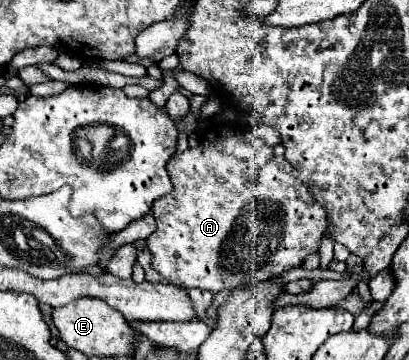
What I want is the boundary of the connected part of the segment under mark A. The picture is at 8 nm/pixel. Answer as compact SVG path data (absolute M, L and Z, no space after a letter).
M232 124L206 131L195 148L175 154L167 162L173 192L153 204L157 230L147 238L151 268L169 284L221 292L251 282L271 280L303 264L309 254L319 252L319 242L329 226L323 206L311 198L311 192L295 176L293 166L273 154L273 148L251 130L233 132Z

